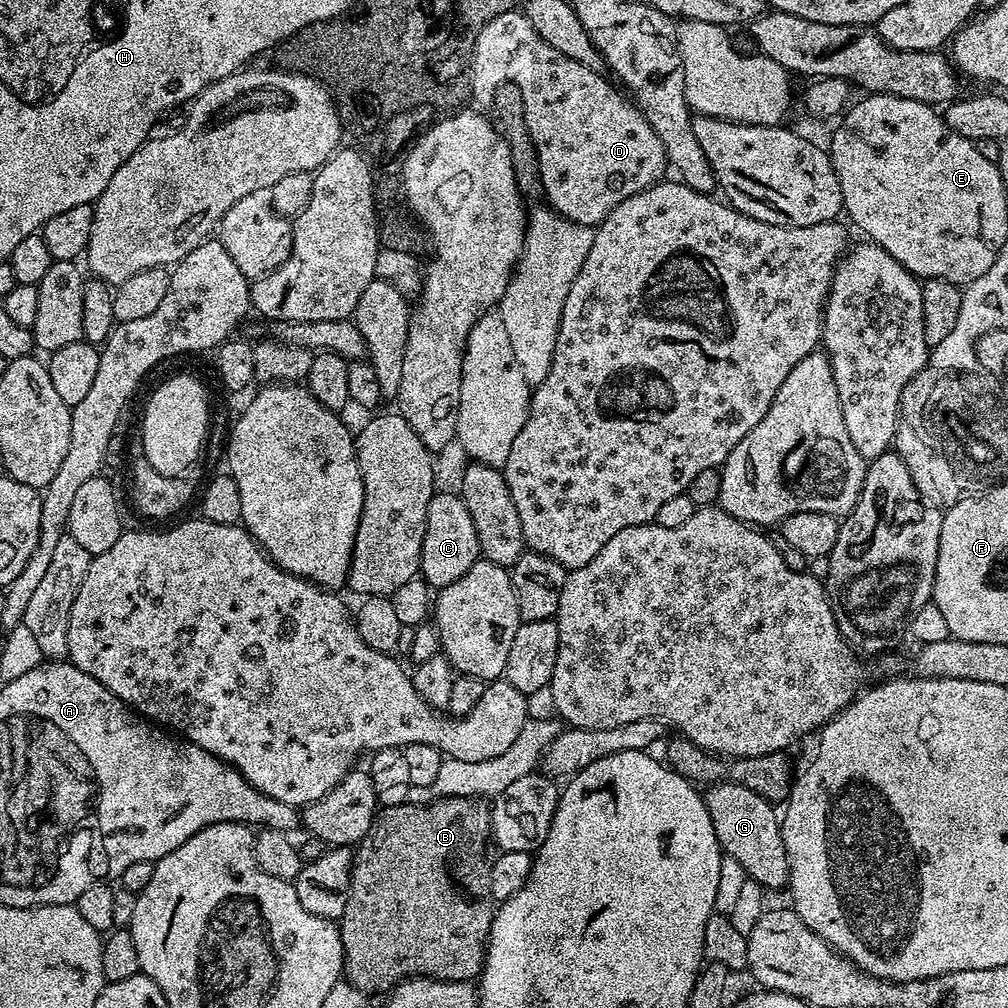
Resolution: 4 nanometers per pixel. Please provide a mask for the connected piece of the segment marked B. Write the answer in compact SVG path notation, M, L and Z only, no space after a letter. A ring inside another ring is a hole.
M442 796L431 801L433 804L413 804L407 802L400 805L381 807L372 829L364 835L352 858L352 877L350 878L350 894L346 898L346 910L340 915L338 927L344 951L344 975L356 989L366 994L372 992L389 993L403 980L427 978L429 980L462 980L472 982L484 970L484 959L488 953L488 939L492 929L494 901L490 890L490 874L494 859L494 841L492 838L492 814L489 805L480 798L458 798Z

